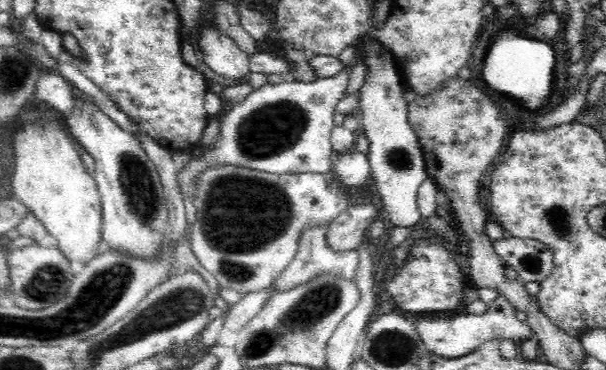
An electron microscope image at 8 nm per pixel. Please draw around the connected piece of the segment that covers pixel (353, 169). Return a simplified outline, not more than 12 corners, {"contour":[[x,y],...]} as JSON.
{"contour":[[333,151],[331,173],[343,186],[367,182],[367,154]]}

